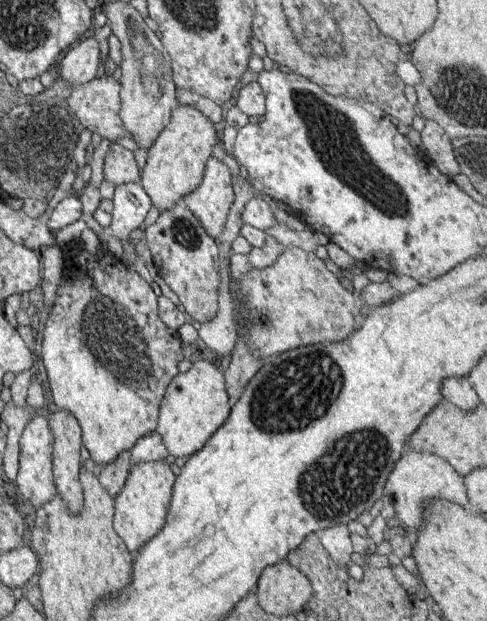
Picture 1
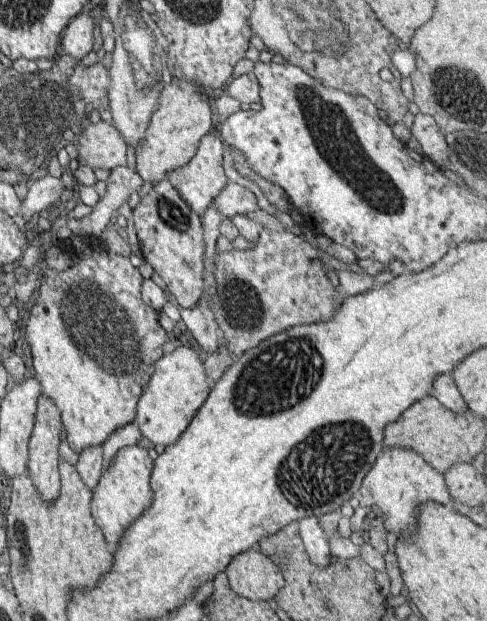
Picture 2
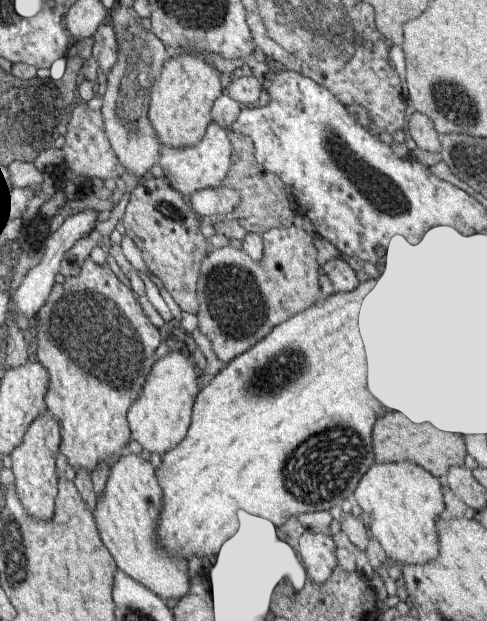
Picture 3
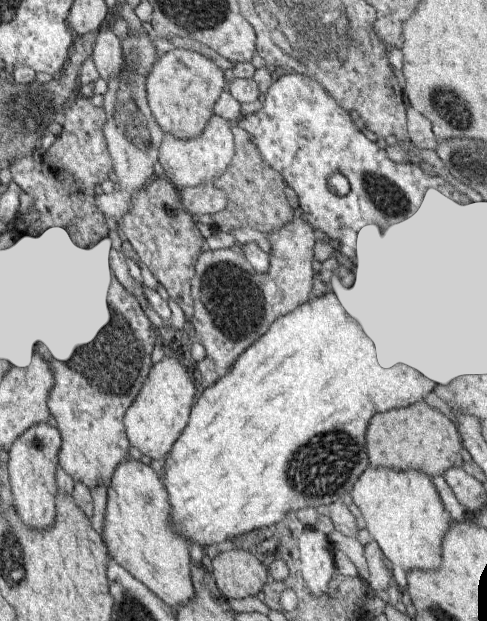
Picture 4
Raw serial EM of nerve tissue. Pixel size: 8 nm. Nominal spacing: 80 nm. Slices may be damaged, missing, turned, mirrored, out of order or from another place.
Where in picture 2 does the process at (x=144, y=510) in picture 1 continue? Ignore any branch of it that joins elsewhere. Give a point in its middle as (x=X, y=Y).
(x=124, y=494)

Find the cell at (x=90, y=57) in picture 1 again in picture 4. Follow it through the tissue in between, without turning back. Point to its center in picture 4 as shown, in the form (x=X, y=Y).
(x=89, y=10)

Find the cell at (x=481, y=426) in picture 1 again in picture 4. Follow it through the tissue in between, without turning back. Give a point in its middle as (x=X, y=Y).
(x=418, y=436)

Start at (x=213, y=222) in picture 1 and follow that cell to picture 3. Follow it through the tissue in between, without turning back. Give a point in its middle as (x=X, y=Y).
(x=189, y=170)

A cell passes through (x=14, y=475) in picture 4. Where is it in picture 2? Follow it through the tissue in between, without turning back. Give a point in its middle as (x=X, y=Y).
(x=44, y=464)

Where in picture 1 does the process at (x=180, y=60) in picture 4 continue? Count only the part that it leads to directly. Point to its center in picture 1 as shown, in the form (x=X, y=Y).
(x=175, y=167)

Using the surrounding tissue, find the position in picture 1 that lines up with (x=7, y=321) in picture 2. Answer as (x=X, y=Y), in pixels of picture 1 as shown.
(x=21, y=343)

